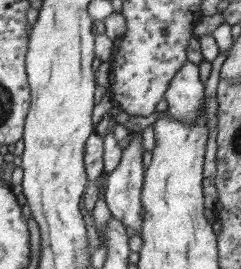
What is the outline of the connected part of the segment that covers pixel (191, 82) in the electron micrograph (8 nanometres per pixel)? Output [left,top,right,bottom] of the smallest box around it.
[165,60,205,124]

